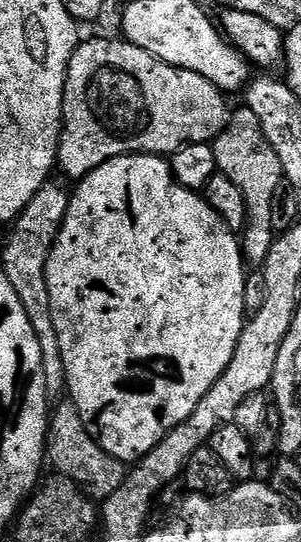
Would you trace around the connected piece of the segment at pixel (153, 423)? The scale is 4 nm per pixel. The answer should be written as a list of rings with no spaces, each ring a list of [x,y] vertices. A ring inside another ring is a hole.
[[[119,156],[95,168],[75,188],[68,201],[62,230],[52,247],[50,262],[46,262],[46,286],[50,290],[50,310],[54,318],[54,330],[58,334],[58,346],[62,350],[66,392],[70,403],[78,410],[90,438],[94,438],[94,442],[98,442],[98,446],[102,446],[102,450],[106,450],[106,454],[115,460],[135,462],[150,454],[150,450],[154,450],[154,446],[158,446],[158,442],[162,442],[162,438],[174,430],[174,426],[186,422],[186,418],[194,414],[194,406],[202,402],[210,386],[214,386],[226,366],[230,366],[230,358],[234,358],[238,338],[246,323],[246,261],[237,233],[229,230],[226,222],[214,214],[201,193],[191,192],[176,181],[171,163],[163,156]]]

